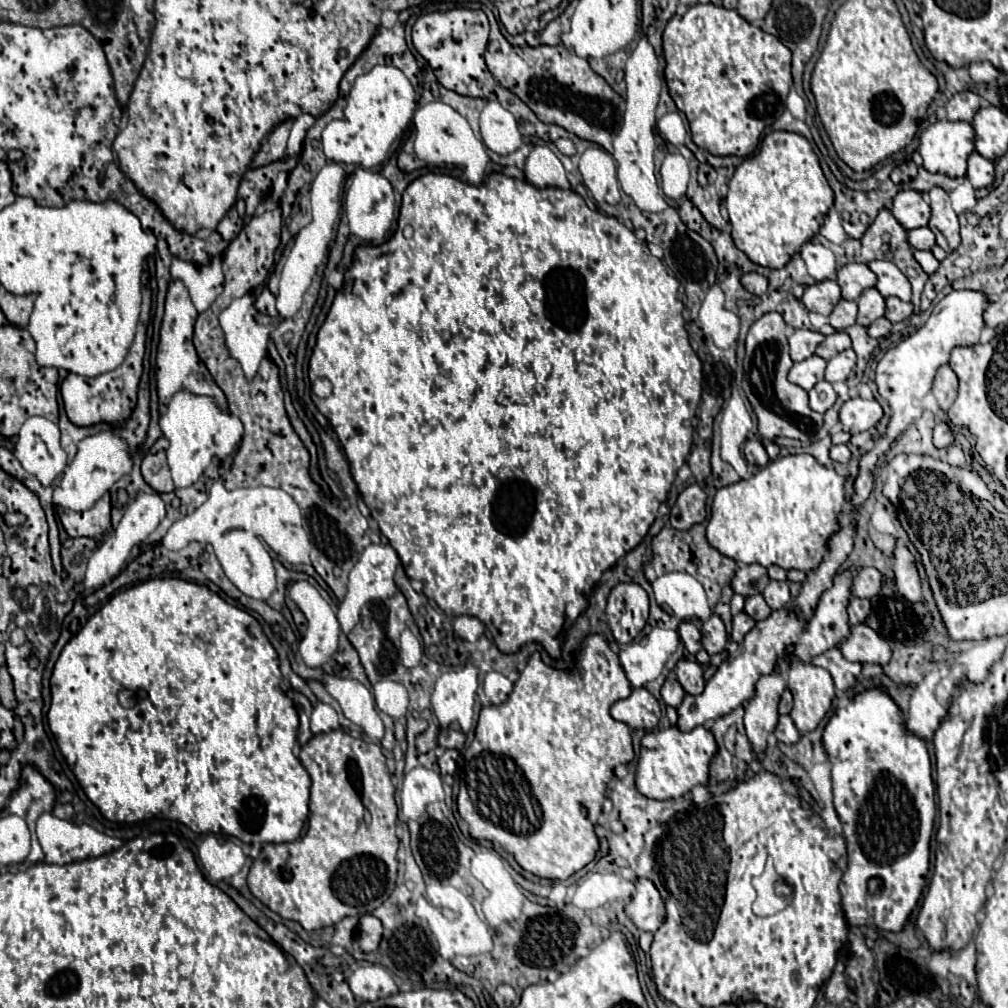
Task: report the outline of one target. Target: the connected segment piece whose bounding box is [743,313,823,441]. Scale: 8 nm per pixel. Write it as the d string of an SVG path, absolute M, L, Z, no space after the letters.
M765 313L757 319L747 333L747 355L745 355L745 379L743 391L757 415L759 435L767 439L775 439L779 435L809 441L817 435L819 427L823 425L823 415L815 413L807 405L807 393L787 381L787 373L793 365L789 357L789 345L785 337L785 321L779 313Z

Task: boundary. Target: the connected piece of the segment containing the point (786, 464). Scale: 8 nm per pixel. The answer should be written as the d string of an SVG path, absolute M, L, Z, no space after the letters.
M787 455L787 457L779 457L775 461L771 461L769 465L765 465L763 469L759 469L751 479L747 481L739 481L739 483L733 483L733 485L727 485L727 487L721 487L717 493L715 493L715 499L713 499L713 505L711 505L711 519L707 523L707 541L725 557L733 559L733 561L741 561L741 563L759 563L763 567L771 567L771 565L779 565L783 567L785 571L789 569L799 569L799 571L809 571L809 569L815 569L821 559L825 557L827 553L827 545L825 541L831 537L831 533L835 533L839 529L839 515L841 515L841 509L845 505L845 477L837 475L833 469L827 469L823 467L821 463L817 463L815 457L811 455Z

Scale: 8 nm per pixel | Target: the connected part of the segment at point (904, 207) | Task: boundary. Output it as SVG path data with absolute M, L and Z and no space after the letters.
M899 191L893 199L893 217L909 231L915 227L925 227L931 217L931 207L921 197L919 191Z

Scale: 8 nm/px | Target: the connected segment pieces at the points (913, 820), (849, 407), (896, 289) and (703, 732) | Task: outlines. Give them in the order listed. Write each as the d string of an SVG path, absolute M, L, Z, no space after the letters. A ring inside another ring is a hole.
M871 687L871 689L865 689L865 691L857 693L849 701L847 707L839 707L835 711L835 715L825 725L823 747L825 747L825 753L829 755L829 761L831 761L833 805L835 805L835 811L837 811L841 823L843 823L843 835L847 839L847 853L849 853L849 865L847 865L847 871L845 871L841 883L839 883L839 891L841 891L841 897L843 897L843 911L845 911L847 923L849 926L877 925L877 927L881 927L885 931L901 931L905 921L907 921L907 917L909 917L909 913L915 909L915 905L917 905L917 901L921 897L923 885L925 885L925 875L927 875L927 869L929 869L929 841L931 841L931 835L933 835L933 821L935 821L935 813L937 813L937 807L935 807L935 783L933 783L933 777L931 777L931 757L929 757L929 751L927 751L927 743L919 735L907 731L903 711L891 699L891 695L883 687ZM873 877L879 877L883 881L883 885L885 885L883 891L879 891L877 895L869 893L869 879L873 879Z
M855 397L855 399L845 401L839 411L839 419L847 433L867 431L875 427L881 417L883 417L883 409L875 399L867 401L867 399Z
M871 261L869 269L877 275L875 289L883 297L899 297L903 301L911 301L911 285L907 277L891 263L891 261Z
M677 727L653 729L641 739L641 753L637 761L635 785L641 795L649 799L675 799L691 791L695 785L709 779L709 761L717 751L717 743L705 727L695 727L689 733Z

